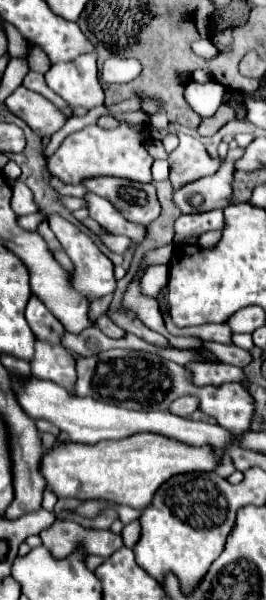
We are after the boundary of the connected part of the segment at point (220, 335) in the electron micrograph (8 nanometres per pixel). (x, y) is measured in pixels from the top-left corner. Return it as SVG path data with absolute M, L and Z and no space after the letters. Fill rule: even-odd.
M162 288L162 302L160 308L164 312L164 322L168 332L175 336L196 336L202 340L215 341L221 344L232 344L232 331L227 323L224 324L204 324L197 327L176 328L168 316L168 288Z

